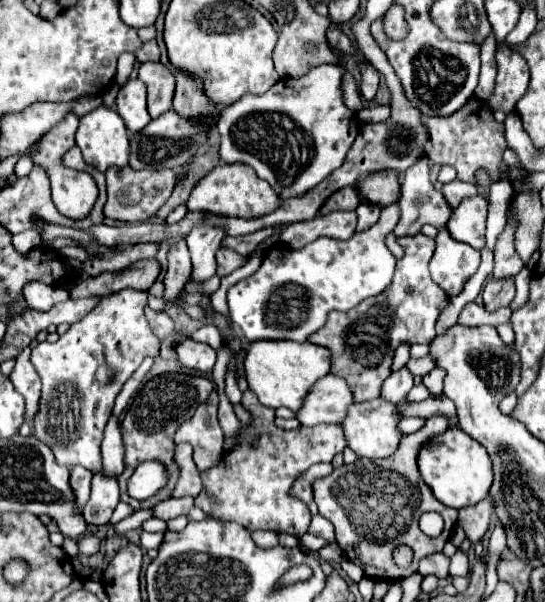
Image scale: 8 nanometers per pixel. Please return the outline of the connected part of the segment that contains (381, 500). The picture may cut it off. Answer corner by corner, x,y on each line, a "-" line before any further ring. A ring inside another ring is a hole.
431,416
425,420
421,430
401,438
399,450
389,458
383,460
357,458
355,464
343,466
341,470
335,468
331,476
319,478
313,484
315,504
319,506
319,514
331,520
331,524
335,526
335,542
343,548
343,552
351,552
351,554
355,552
355,558
365,568
363,570
365,576
377,580
407,578
417,572
417,564
423,556
441,552
445,542
449,540
449,534
457,522
457,510
449,510
449,508
443,510
441,502
437,502
431,490
421,482
417,470
417,452
421,444
441,434
447,426
449,426
447,416
-
429,510
439,512
445,520
445,528
437,538
425,536
417,524
419,516
-
397,542
411,546
415,552
413,564
407,570
403,568
399,570
391,562
391,552

